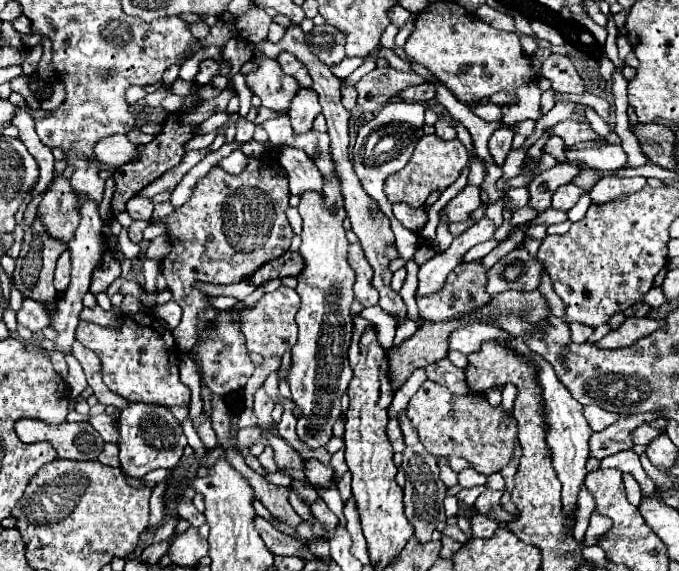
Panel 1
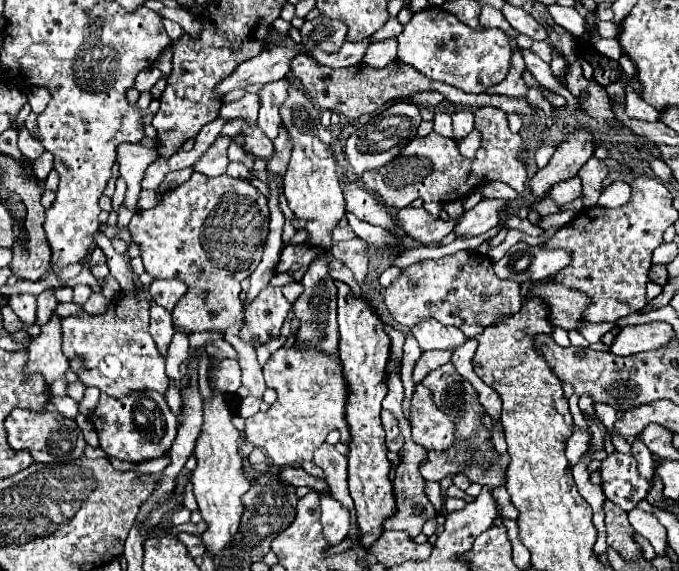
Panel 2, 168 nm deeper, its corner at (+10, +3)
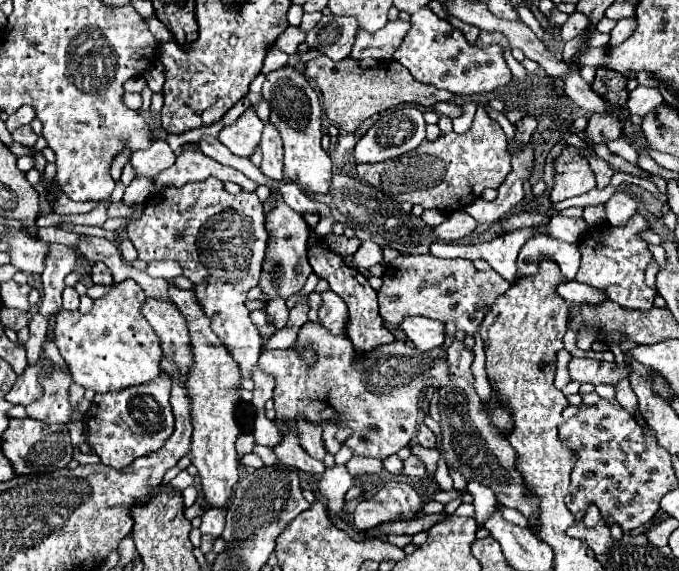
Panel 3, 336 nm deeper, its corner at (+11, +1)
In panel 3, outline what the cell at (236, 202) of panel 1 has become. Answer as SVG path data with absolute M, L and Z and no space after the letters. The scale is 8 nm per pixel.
M209 177L199 183L189 183L181 189L163 189L145 203L143 215L129 223L127 237L133 241L139 259L147 263L173 259L183 267L183 275L195 283L197 299L201 301L205 315L211 319L213 333L227 345L227 349L239 363L243 377L251 377L251 369L261 355L261 337L249 317L251 311L245 307L245 299L247 291L257 285L267 245L265 211L259 197L255 193L229 195L223 189L223 183L215 177Z

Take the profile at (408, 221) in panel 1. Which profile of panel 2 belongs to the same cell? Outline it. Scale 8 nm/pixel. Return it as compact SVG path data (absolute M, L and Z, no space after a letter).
M402 207L402 209L398 209L396 211L396 221L398 221L398 227L406 235L410 235L412 239L420 241L422 245L438 243L448 233L452 233L454 223L456 223L454 219L448 219L448 221L434 219L422 207L420 209L414 209L414 207Z

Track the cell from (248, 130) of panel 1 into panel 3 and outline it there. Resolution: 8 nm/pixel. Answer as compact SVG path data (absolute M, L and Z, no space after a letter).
M183 151L177 157L177 161L173 163L173 167L169 167L169 169L161 171L157 177L153 177L153 183L155 183L157 191L161 191L165 187L183 187L193 181L205 181L207 177L217 177L221 181L233 181L247 193L255 193L259 187L259 183L247 179L241 171L237 171L233 167L225 167L225 165L209 159L201 151Z

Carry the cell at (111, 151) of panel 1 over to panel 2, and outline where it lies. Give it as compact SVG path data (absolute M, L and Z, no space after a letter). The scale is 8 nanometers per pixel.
M122 143L116 149L116 163L120 165L120 175L126 179L126 197L124 207L130 211L136 211L138 199L140 199L140 181L144 171L158 159L156 149L146 149L138 143Z

